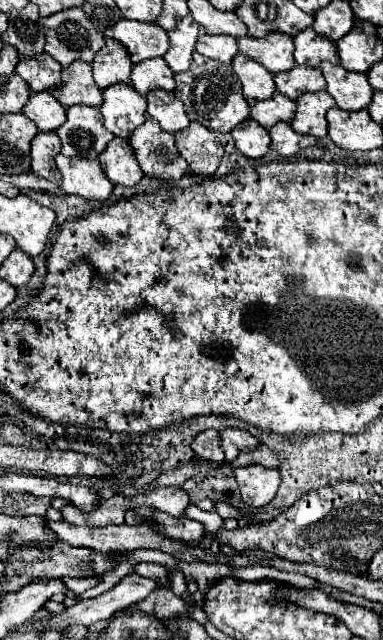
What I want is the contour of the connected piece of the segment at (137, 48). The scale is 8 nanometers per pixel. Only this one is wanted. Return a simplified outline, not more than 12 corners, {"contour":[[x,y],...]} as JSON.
{"contour":[[122,18],[104,34],[124,44],[134,64],[168,50],[156,22]]}

